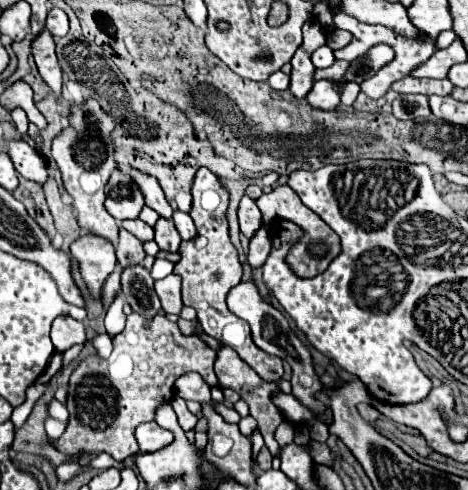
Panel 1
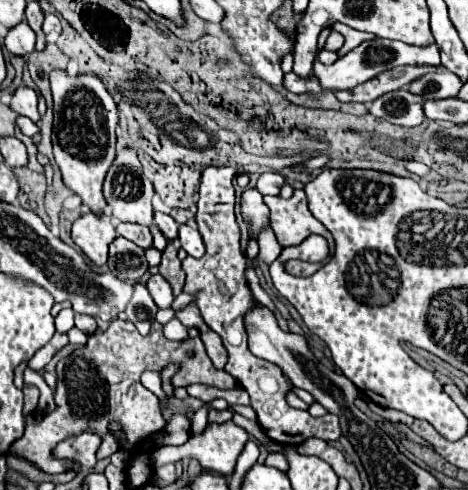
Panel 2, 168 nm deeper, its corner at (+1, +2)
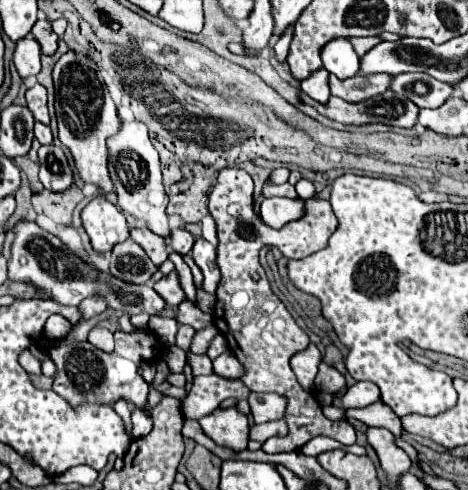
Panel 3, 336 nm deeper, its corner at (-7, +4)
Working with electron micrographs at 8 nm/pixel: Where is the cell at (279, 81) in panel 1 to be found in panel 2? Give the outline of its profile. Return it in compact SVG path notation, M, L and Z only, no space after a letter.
M288 72L288 74L284 74L284 88L288 92L302 94L302 92L306 92L306 80L300 78L300 76L296 76L294 72Z

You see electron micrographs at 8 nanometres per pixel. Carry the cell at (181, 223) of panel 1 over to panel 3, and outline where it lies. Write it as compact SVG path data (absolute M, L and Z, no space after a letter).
M198 238L192 248L192 258L204 274L204 284L202 284L204 290L216 292L218 282L220 282L220 268L216 262L216 246L206 242L204 238Z

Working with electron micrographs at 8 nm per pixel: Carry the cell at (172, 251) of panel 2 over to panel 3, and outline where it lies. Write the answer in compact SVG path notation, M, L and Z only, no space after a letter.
M182 302L182 304L178 306L176 320L178 320L178 324L188 324L188 326L200 330L200 328L204 328L212 318L206 316L204 312L200 312L192 302Z

